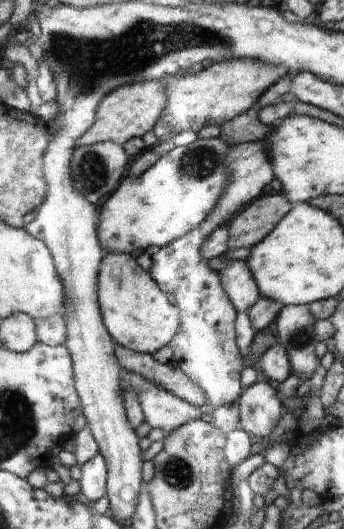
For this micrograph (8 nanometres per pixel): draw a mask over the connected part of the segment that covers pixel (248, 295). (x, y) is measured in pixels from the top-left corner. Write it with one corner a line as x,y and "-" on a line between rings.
245,260
231,261
218,273
221,275
221,285
236,311
248,313
249,309
259,301
261,295
257,284
253,281
251,271
245,265

